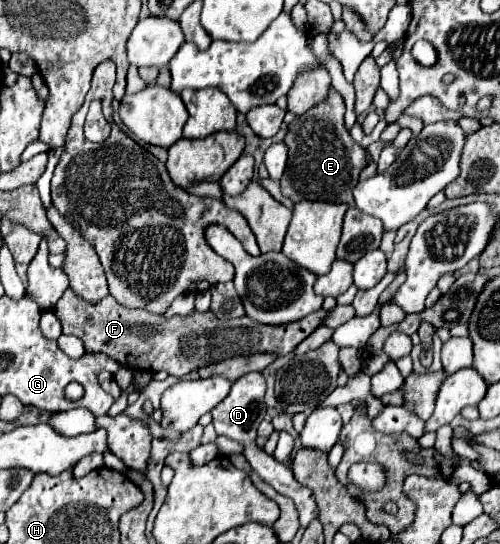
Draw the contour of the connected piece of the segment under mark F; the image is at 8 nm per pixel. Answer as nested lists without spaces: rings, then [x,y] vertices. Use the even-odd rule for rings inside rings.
[[[67,289],[55,305],[55,315],[63,325],[63,333],[79,337],[85,345],[85,351],[105,353],[121,367],[127,367],[131,371],[167,371],[169,375],[183,377],[195,369],[237,355],[267,351],[275,353],[277,357],[285,357],[287,353],[295,351],[295,347],[319,325],[323,325],[323,319],[329,315],[329,311],[319,309],[295,323],[285,325],[261,325],[247,315],[233,321],[221,321],[211,311],[199,313],[197,309],[187,317],[175,315],[167,319],[165,315],[151,315],[145,309],[139,311],[123,307],[111,295],[103,297],[99,303],[83,303],[83,299]]]

